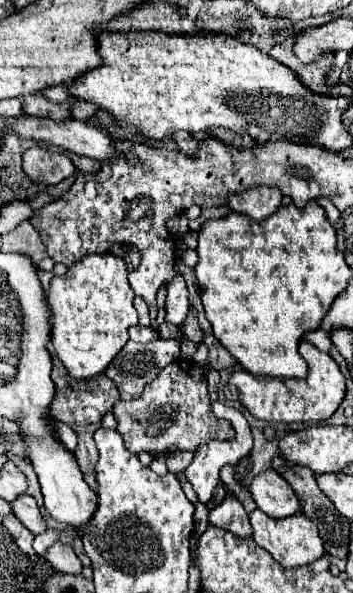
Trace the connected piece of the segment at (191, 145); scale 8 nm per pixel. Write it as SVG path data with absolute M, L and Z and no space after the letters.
M181 131L181 133L175 133L173 139L177 141L181 153L185 153L185 155L189 155L189 157L197 155L197 147L201 145L201 141L195 139L191 133L183 133L183 131Z

